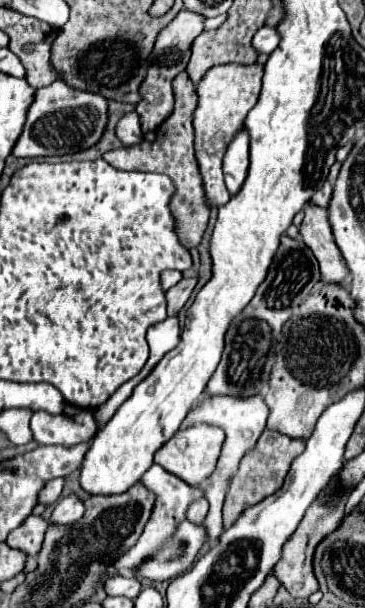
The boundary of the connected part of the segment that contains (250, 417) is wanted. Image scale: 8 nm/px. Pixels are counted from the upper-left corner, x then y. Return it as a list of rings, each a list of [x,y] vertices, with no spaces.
[[[216,396],[216,398],[204,398],[200,406],[196,406],[190,414],[188,414],[188,422],[208,422],[210,426],[220,426],[226,432],[226,442],[216,466],[216,472],[210,476],[208,480],[208,488],[206,488],[206,498],[210,500],[210,512],[204,520],[204,528],[208,534],[208,540],[216,540],[222,532],[224,532],[224,524],[222,524],[222,502],[224,502],[224,494],[228,488],[228,482],[232,478],[232,474],[236,472],[236,466],[240,464],[240,458],[252,450],[252,446],[256,444],[256,438],[260,438],[262,430],[266,428],[266,418],[268,418],[268,406],[264,402],[262,396],[252,396],[252,398],[228,398],[228,396]]]

